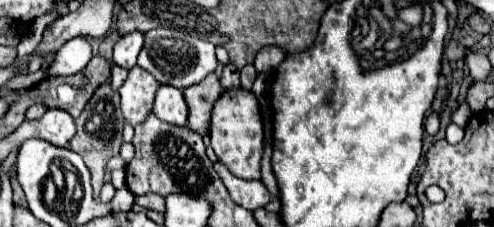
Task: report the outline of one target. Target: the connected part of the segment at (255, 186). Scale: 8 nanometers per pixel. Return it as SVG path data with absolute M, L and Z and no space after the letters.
M216 162L214 164L214 170L218 172L218 176L222 178L230 198L244 206L246 210L256 210L260 206L266 206L268 200L270 200L270 192L266 190L266 186L260 182L260 180L240 180L236 178L234 174L230 174L224 164Z

